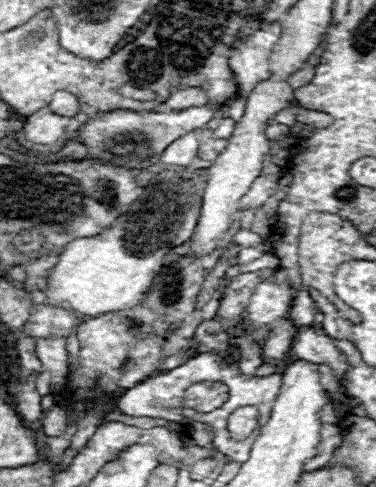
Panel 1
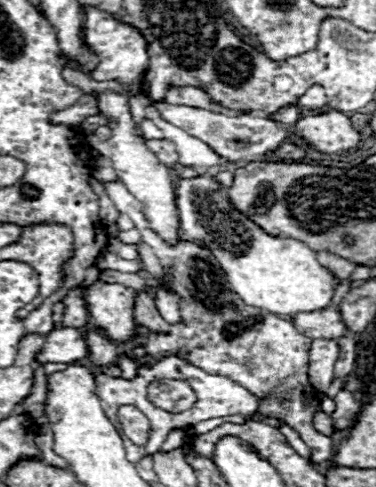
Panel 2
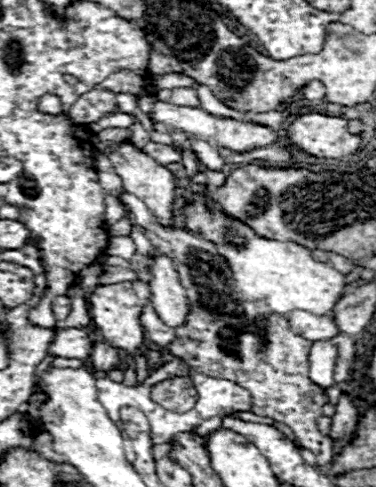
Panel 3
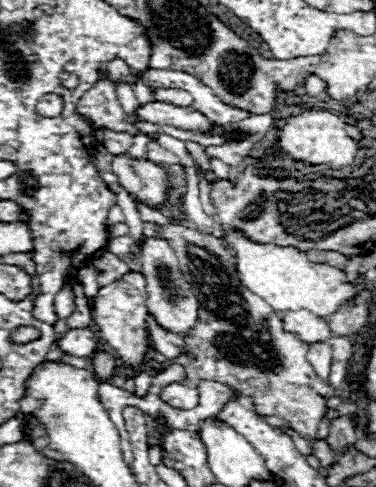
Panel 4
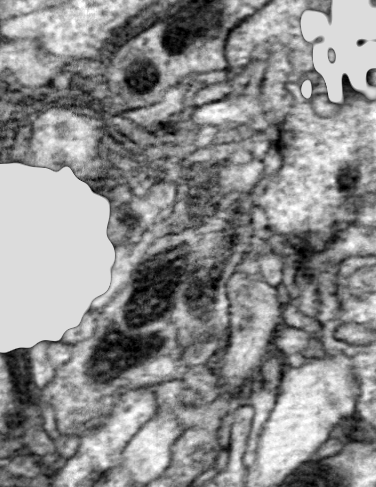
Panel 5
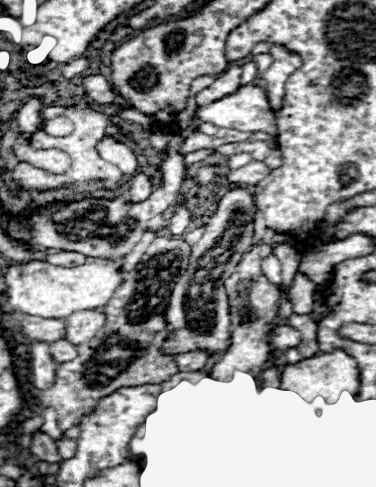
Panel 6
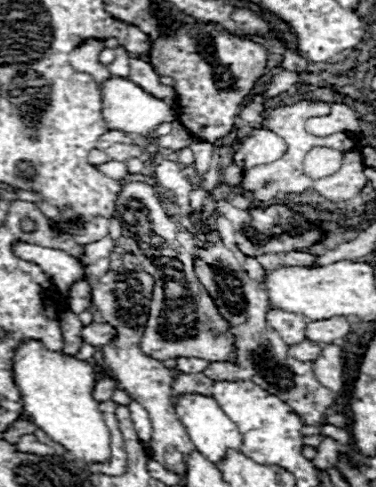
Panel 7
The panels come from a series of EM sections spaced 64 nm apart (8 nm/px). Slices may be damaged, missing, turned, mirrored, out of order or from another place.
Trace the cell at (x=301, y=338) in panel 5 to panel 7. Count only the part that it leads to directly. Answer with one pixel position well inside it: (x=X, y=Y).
(x=98, y=335)

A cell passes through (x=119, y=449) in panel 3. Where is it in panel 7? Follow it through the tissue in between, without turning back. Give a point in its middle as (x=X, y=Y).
(x=58, y=390)

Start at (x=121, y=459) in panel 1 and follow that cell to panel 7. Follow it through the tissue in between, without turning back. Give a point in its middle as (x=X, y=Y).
(x=212, y=432)

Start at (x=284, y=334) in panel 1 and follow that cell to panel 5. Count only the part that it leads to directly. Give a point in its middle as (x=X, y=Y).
(x=270, y=372)

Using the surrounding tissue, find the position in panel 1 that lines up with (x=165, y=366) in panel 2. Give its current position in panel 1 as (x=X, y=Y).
(x=210, y=366)

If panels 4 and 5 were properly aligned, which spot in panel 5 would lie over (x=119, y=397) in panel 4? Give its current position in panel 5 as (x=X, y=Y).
(x=256, y=397)

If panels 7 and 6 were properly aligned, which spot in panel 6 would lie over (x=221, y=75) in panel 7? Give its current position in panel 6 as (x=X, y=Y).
(x=154, y=75)

